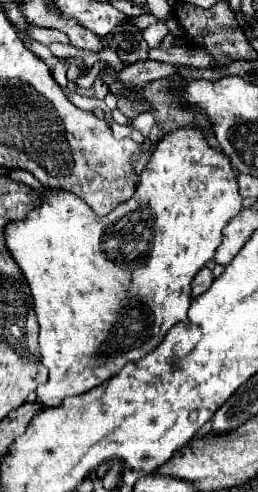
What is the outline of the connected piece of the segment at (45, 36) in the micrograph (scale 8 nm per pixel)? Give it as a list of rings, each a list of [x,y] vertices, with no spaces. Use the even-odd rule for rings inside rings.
[[[33,27],[33,41],[39,41],[39,43],[53,43],[53,41],[69,43],[65,35],[57,33],[57,31],[49,31],[49,29],[39,29],[39,27]]]

